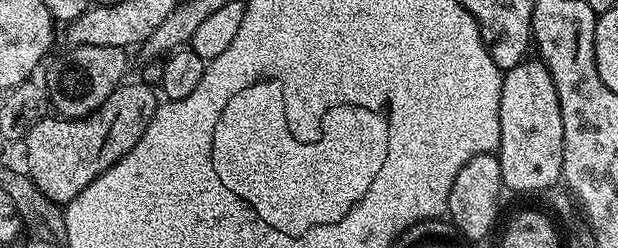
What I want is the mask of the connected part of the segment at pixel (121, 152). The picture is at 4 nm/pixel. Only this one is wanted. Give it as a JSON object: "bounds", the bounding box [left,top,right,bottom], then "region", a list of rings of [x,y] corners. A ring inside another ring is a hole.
{"bounds":[24,81,160,206],"region":[[[144,81],[124,82],[93,113],[82,118],[39,118],[24,135],[29,179],[48,200],[64,206],[77,197],[132,149],[160,103],[157,91]]]}

